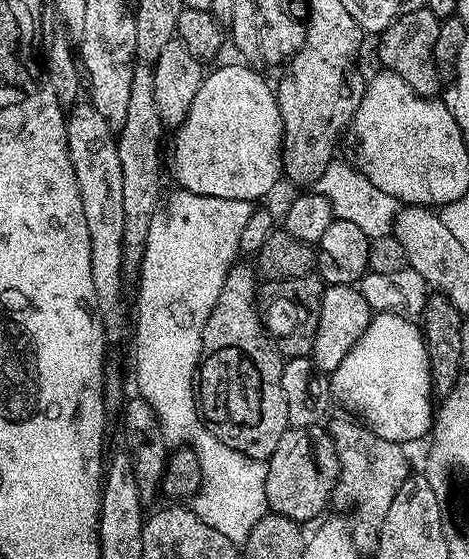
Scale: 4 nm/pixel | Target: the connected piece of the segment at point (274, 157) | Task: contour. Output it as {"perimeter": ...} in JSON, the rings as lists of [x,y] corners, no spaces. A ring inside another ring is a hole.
{"perimeter":[[[240,63],[217,66],[204,76],[190,113],[175,128],[172,175],[182,191],[206,197],[257,201],[282,179],[280,148],[284,142],[276,92],[252,67]]]}

